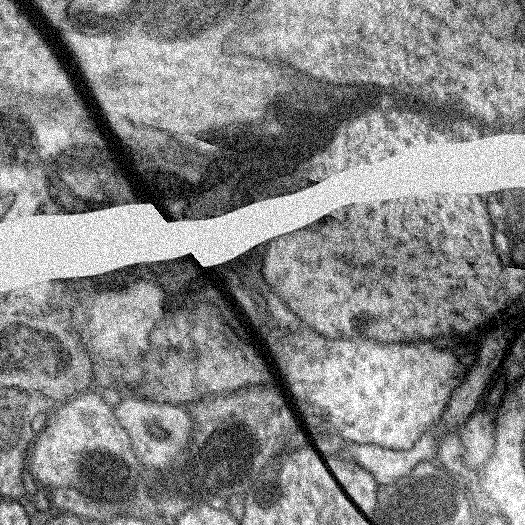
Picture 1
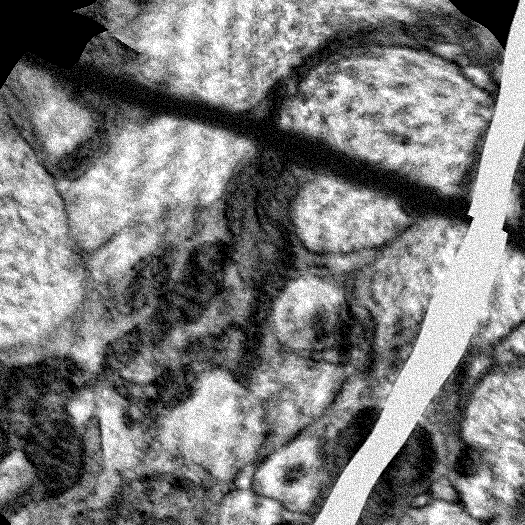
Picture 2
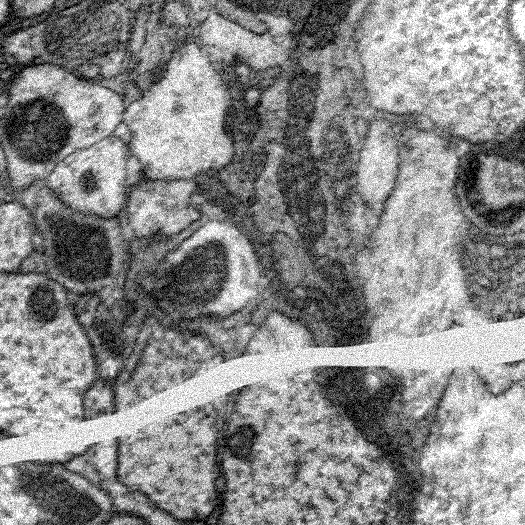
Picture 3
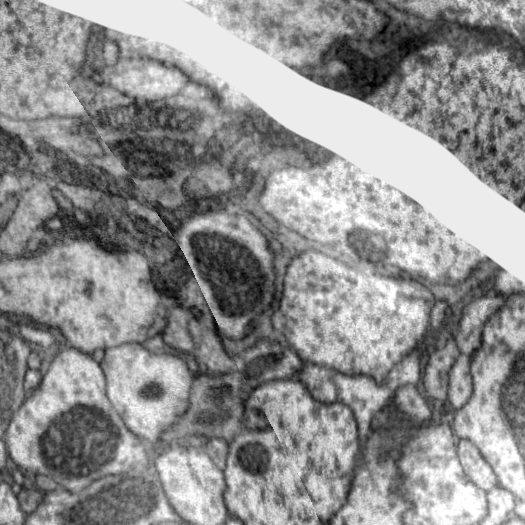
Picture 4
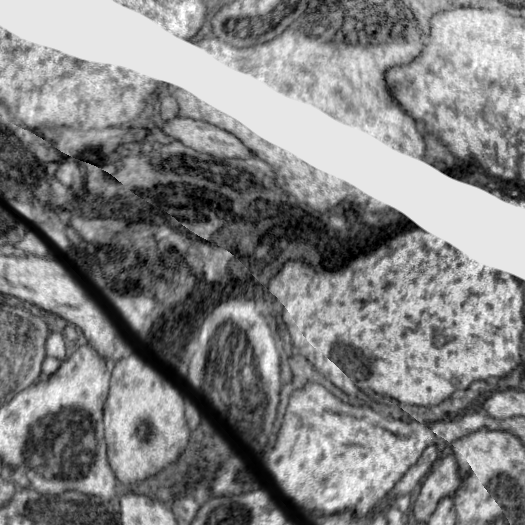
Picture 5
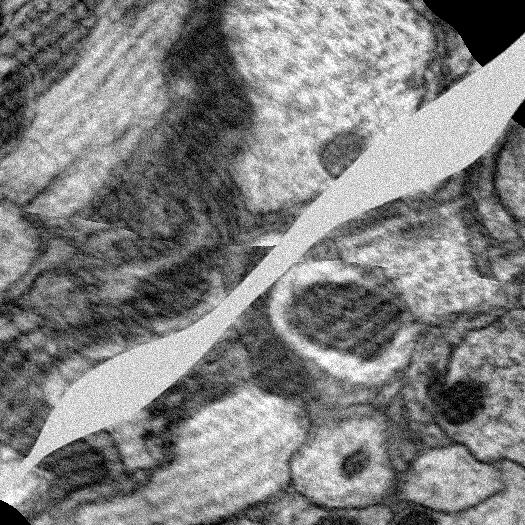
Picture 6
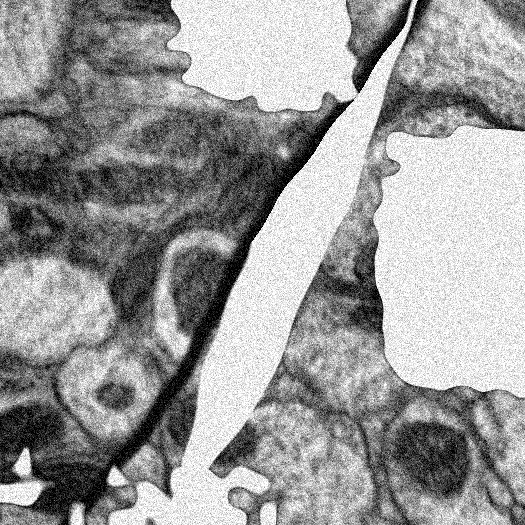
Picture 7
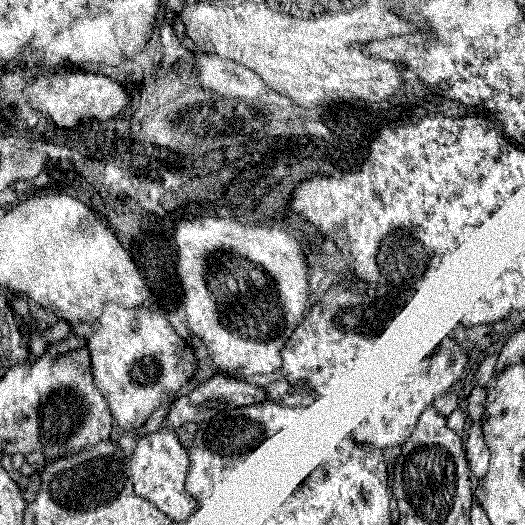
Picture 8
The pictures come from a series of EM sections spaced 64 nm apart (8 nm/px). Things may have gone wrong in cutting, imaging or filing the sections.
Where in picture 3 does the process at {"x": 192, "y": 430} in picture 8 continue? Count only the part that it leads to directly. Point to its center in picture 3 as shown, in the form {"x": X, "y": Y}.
{"x": 37, "y": 262}

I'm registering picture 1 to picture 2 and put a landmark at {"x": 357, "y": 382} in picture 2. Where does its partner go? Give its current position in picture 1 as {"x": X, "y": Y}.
{"x": 254, "y": 395}

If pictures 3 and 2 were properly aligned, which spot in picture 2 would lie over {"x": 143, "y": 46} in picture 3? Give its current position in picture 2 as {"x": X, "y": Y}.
{"x": 170, "y": 515}

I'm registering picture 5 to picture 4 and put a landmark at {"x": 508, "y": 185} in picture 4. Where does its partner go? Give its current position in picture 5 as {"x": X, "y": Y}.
{"x": 462, "y": 363}

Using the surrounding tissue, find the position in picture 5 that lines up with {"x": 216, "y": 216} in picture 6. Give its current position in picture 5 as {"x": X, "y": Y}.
{"x": 260, "y": 251}

